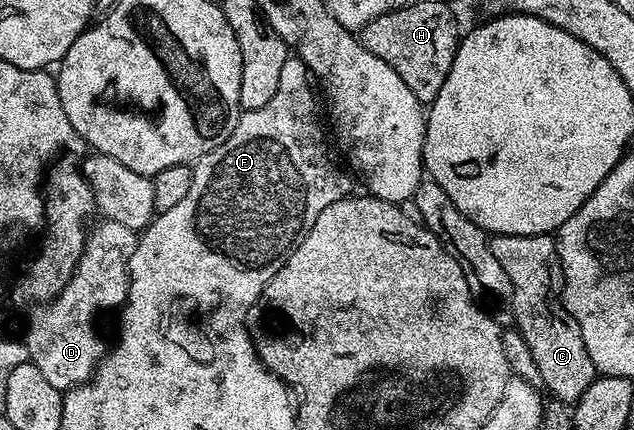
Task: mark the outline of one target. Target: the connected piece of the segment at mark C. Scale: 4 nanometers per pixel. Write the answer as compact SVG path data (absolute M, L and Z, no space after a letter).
M501 234L500 236L492 235L490 241L493 258L497 258L497 262L501 262L505 274L509 274L509 282L513 286L513 294L509 301L509 307L515 311L513 324L525 338L525 342L529 346L529 354L533 354L533 362L537 362L542 387L544 389L547 387L554 399L561 400L568 406L574 405L575 401L581 398L581 394L585 394L585 390L589 390L597 373L593 366L593 358L589 358L589 354L585 350L585 338L581 338L581 326L577 326L577 318L573 318L570 314L559 316L563 294L563 267L556 237L551 234L542 236Z

